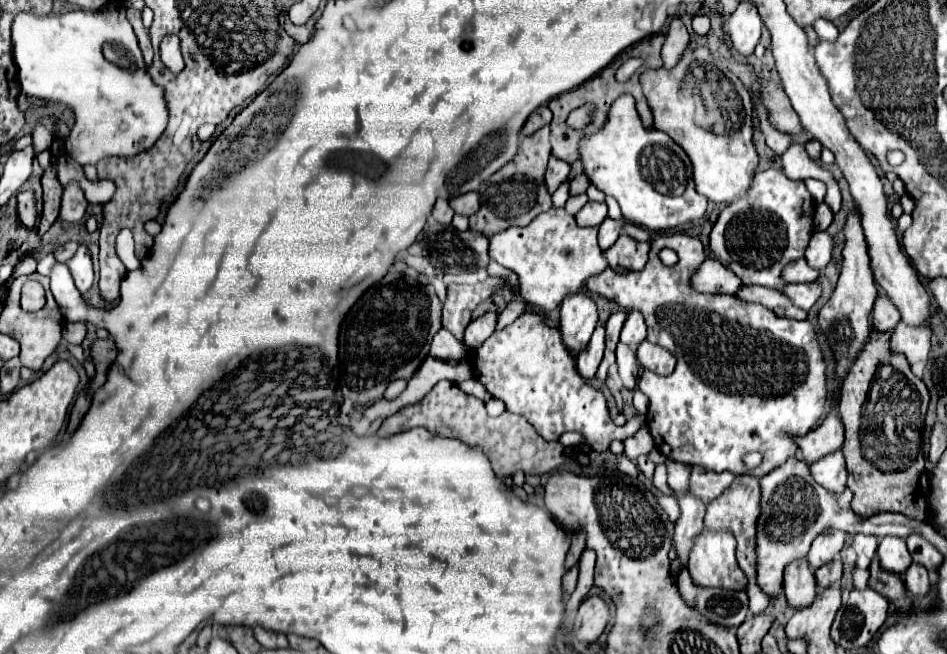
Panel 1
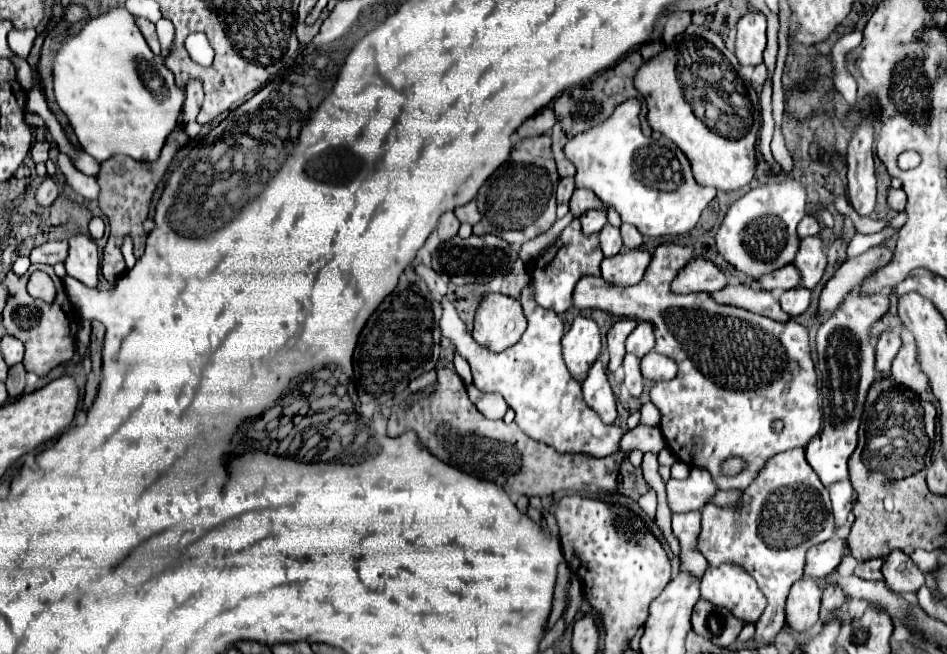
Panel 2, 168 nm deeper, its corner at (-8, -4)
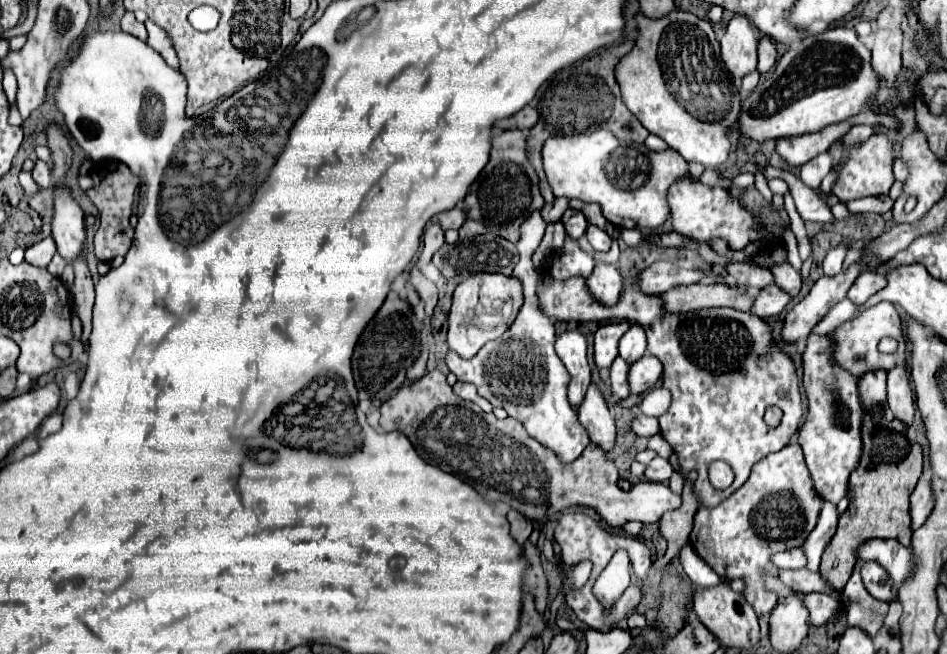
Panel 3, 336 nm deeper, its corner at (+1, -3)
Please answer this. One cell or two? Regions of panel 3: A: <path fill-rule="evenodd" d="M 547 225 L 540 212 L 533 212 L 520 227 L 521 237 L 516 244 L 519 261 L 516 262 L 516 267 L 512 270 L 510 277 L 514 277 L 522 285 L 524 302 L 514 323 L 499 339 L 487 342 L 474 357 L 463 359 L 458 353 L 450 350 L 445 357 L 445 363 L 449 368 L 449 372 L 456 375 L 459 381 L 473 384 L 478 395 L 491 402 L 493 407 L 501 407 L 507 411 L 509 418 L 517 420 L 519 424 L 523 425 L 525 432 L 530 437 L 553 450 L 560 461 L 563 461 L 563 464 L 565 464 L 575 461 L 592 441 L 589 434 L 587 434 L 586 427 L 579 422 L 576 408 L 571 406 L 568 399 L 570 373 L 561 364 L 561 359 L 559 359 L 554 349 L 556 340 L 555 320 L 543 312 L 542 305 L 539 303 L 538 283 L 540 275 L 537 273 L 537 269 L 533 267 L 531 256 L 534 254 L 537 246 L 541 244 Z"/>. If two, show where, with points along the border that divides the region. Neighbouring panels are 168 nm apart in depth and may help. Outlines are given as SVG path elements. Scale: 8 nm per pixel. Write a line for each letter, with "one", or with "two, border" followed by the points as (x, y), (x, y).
A: one

